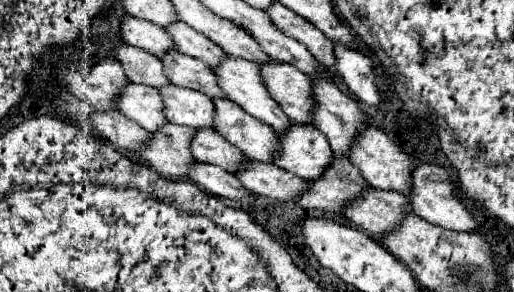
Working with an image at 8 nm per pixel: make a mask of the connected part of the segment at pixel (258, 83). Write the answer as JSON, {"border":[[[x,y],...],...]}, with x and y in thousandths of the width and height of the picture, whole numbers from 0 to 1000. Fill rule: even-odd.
{"border":[[[444,192],[436,205],[436,219],[428,219],[428,233],[416,240],[424,274],[428,274],[428,301],[436,301],[436,315],[444,322],[444,336],[451,349],[459,349],[475,384],[482,384],[486,397],[510,411],[514,425],[529,432],[537,445],[537,459],[553,459],[564,438],[564,404],[553,390],[553,377],[545,370],[545,356],[537,342],[529,342],[529,329],[521,322],[510,253],[506,253],[506,226],[482,212],[482,205],[467,205],[455,192]]]}

